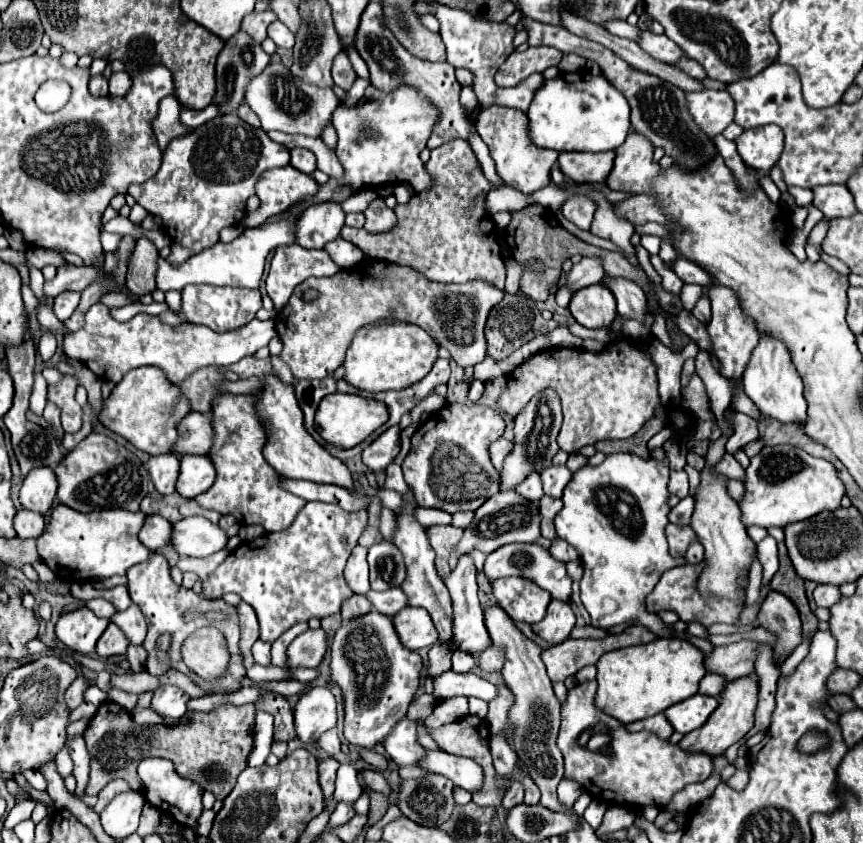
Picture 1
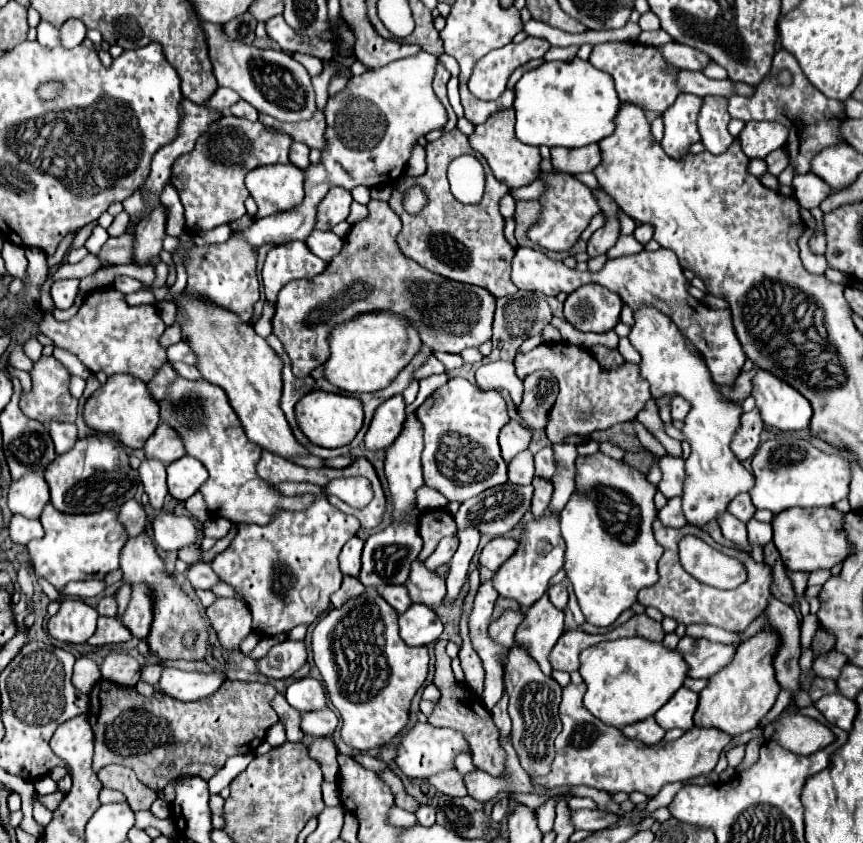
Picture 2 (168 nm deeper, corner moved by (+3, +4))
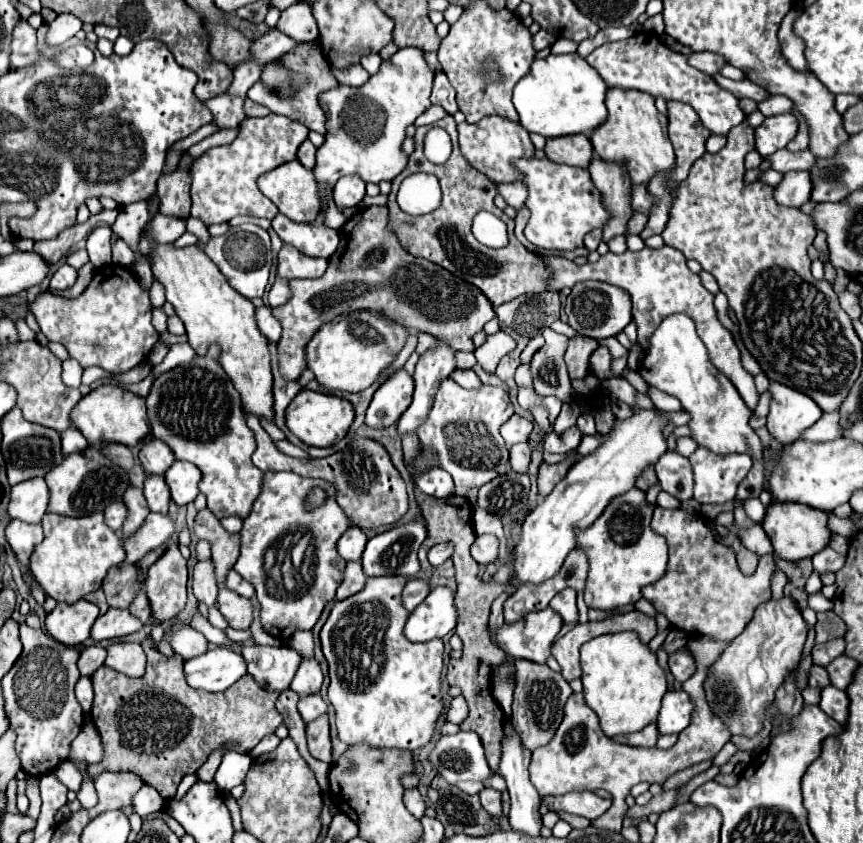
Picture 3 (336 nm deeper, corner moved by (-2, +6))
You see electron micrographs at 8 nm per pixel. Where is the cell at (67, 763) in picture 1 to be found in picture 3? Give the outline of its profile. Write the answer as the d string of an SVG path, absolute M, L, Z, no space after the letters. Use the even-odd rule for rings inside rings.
M62 763L58 769L56 769L56 777L72 791L78 791L80 789L80 783L82 783L82 775L78 773L78 769L72 765L72 763Z

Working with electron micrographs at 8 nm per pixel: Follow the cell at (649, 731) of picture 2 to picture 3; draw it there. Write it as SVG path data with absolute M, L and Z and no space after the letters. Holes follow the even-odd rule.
M650 723L650 725L646 725L642 731L622 735L620 741L626 743L626 745L636 745L636 747L654 747L658 735L660 735L660 733L658 733L656 723Z

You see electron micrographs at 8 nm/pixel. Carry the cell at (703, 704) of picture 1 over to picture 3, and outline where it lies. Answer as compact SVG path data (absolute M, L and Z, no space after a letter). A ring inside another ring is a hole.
M684 689L668 691L662 699L662 707L658 713L658 721L656 721L658 731L680 733L682 729L686 729L686 725L690 725L692 711L694 711L694 703Z

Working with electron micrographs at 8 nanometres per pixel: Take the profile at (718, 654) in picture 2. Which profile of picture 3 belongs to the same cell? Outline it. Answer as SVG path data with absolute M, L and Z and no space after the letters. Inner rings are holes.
M684 647L668 655L668 667L678 681L688 681L694 675L694 655Z

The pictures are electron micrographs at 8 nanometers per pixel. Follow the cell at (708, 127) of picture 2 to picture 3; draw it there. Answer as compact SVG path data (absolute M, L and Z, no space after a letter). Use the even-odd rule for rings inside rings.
M640 31L624 41L604 43L598 49L594 49L586 57L586 61L600 73L608 87L636 89L652 95L654 99L658 99L660 95L666 101L690 103L700 115L702 125L712 135L728 135L728 131L742 123L746 117L738 105L738 99L730 91L720 89L710 75L690 67L686 55L672 51L656 35L646 35L646 31Z

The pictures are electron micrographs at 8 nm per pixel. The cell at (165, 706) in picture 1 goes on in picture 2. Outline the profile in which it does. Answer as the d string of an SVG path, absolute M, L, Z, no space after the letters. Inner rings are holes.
M167 667L163 669L163 675L157 687L165 695L175 697L179 701L199 701L213 695L223 681L225 681L225 675L215 671L203 673L203 671L183 671L183 669Z

